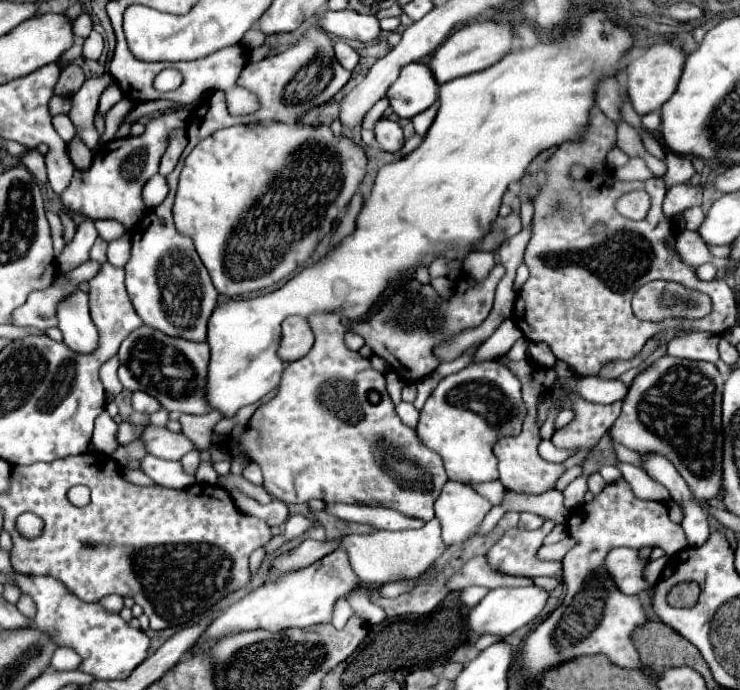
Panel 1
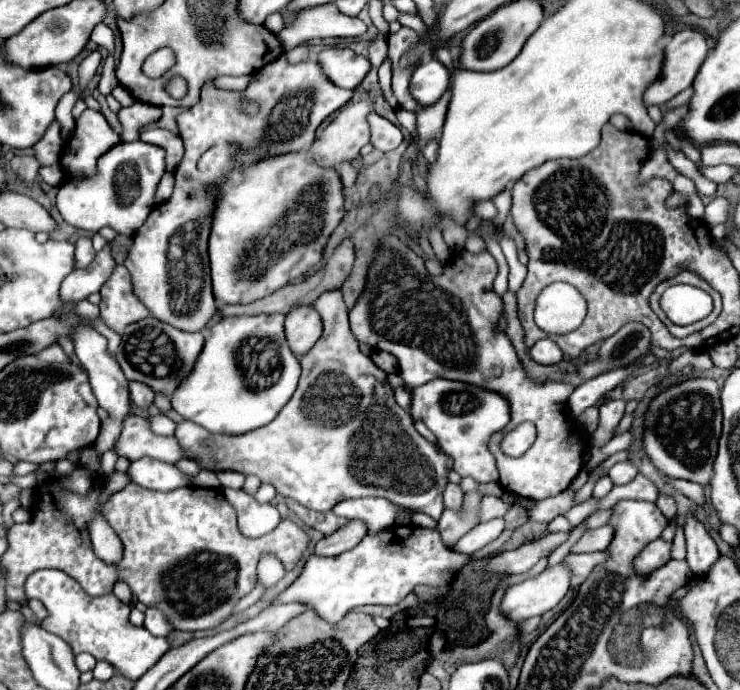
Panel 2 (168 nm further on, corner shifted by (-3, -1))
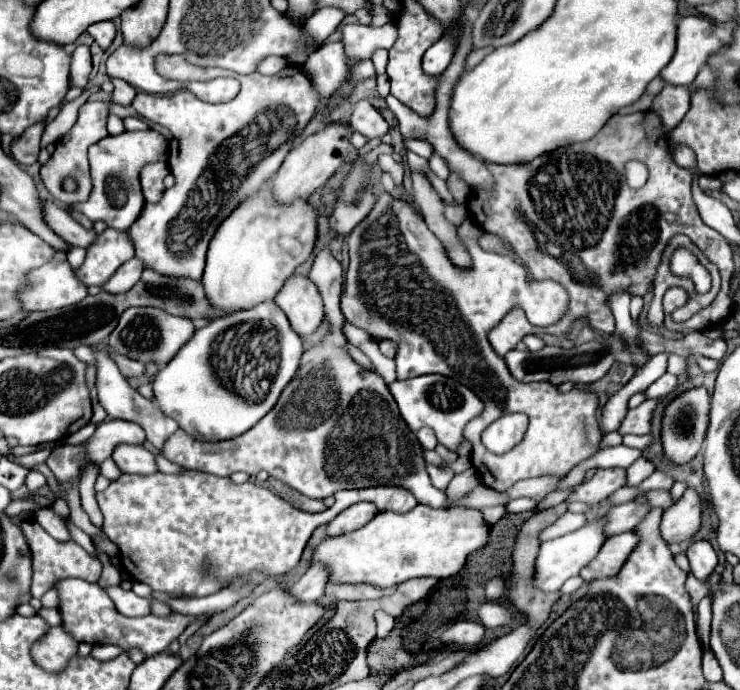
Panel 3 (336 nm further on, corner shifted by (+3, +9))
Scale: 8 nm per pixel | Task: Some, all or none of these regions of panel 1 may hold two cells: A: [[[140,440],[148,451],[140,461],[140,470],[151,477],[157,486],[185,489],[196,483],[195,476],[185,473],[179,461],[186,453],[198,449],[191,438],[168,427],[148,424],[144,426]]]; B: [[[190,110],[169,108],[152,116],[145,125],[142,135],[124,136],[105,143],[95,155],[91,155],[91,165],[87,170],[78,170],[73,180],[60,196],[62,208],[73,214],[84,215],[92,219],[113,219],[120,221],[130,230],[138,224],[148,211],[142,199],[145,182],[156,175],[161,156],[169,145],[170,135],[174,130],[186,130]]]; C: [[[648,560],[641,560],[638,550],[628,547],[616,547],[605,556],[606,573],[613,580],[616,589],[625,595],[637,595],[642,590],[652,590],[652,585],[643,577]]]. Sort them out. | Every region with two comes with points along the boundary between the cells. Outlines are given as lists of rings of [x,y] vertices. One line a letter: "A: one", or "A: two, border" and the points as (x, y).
A: two, border (148, 454), (155, 454), (161, 458), (178, 461)
B: one
C: one

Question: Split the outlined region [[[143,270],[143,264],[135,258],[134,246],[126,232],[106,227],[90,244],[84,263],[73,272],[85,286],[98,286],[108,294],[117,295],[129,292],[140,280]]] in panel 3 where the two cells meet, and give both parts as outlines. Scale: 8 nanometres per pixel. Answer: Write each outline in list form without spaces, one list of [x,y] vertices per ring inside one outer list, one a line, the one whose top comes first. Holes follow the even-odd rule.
[[[106,227],[90,244],[84,263],[73,272],[85,286],[102,287],[122,264],[133,257],[134,246],[126,232]]]
[[[133,257],[114,272],[110,279],[102,285],[101,290],[114,295],[126,294],[138,283],[143,270],[142,262]]]

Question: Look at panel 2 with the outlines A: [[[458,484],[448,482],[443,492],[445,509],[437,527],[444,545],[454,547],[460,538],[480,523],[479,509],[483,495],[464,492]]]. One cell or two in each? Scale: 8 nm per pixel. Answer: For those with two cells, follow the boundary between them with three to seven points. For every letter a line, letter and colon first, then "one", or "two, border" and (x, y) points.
A: two, border (465, 493), (462, 497), (462, 503), (458, 508), (445, 508)

